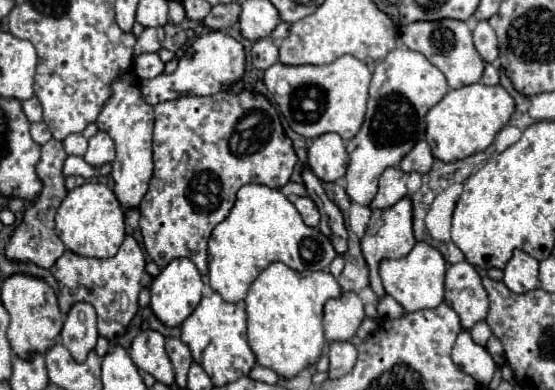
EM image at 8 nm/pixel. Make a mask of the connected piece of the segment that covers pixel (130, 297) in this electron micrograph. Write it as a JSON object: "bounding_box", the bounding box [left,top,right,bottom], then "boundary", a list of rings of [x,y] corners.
{"bounding_box":[50,236,152,340],"boundary":[[[126,236],[118,254],[114,258],[98,260],[98,258],[82,258],[70,250],[66,250],[56,264],[50,268],[58,282],[58,304],[62,314],[68,314],[72,304],[88,302],[96,308],[98,314],[98,332],[106,340],[114,340],[116,336],[124,336],[132,318],[138,312],[138,294],[142,288],[152,284],[152,276],[146,272],[146,260],[132,236]]]}

